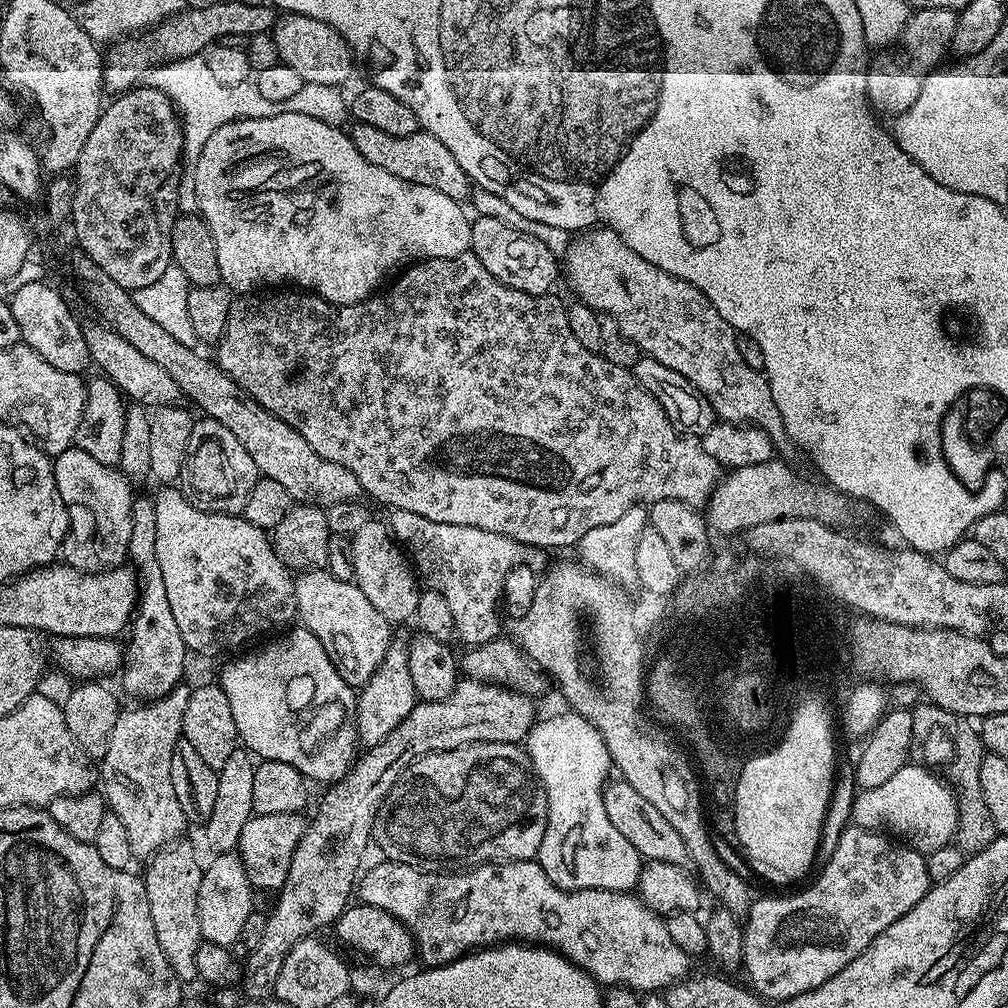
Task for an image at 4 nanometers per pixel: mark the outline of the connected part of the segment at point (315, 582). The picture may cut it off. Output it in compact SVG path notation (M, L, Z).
M327 567L301 571L294 583L299 623L322 642L322 650L326 650L330 662L346 683L368 684L382 658L386 658L386 650L394 639L393 625L374 608L355 582L334 578Z

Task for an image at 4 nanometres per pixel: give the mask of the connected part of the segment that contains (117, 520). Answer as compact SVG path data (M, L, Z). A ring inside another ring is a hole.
M75 446L53 459L57 499L64 507L70 528L60 542L61 559L79 572L103 572L127 561L131 533L131 483L113 465L102 463Z

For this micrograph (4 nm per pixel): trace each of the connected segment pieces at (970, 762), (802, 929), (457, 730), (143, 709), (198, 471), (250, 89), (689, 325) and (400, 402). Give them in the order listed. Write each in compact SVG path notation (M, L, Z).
M921 702L911 709L914 718L914 730L912 731L912 742L915 755L919 763L925 766L937 766L941 764L944 767L942 771L943 779L952 785L956 793L956 805L958 806L958 822L956 823L956 834L954 843L956 847L961 848L966 854L975 854L981 852L983 848L988 848L990 842L996 839L998 833L994 826L994 818L990 818L990 810L986 810L986 802L982 798L982 782L980 781L980 771L982 770L982 758L986 755L986 749L980 740L979 731L972 728L967 719L962 716L955 716L950 710L938 707L931 702Z
M848 826L848 829L836 840L832 848L832 857L824 864L820 877L805 892L797 896L764 896L753 899L746 913L744 930L744 951L742 968L748 971L747 983L765 1001L779 1002L789 1000L803 992L822 986L834 974L842 970L886 926L898 922L928 892L928 861L925 853L909 848L903 842L897 842L884 832L871 832L865 828Z
M461 679L444 700L420 700L372 748L367 749L353 763L352 771L327 789L311 817L294 858L290 858L290 874L278 890L280 896L267 913L266 934L248 953L248 964L242 968L242 989L250 1000L267 1000L275 993L278 974L286 954L294 950L300 940L309 939L319 928L335 925L336 919L350 907L354 889L358 884L360 863L368 852L372 840L372 823L384 800L400 783L400 775L418 758L432 752L445 752L467 744L520 744L538 719L533 697L490 684L483 680Z
M177 686L166 693L164 696L158 696L149 699L147 702L140 702L137 708L125 707L120 713L118 722L114 726L114 734L110 734L110 746L106 750L103 760L99 761L98 764L98 780L102 787L102 795L106 801L107 807L112 811L118 818L122 818L122 826L126 826L126 835L130 837L130 850L132 851L133 857L143 858L151 857L153 854L160 851L162 848L169 847L181 839L180 836L186 829L186 821L182 814L182 805L178 803L178 794L174 794L174 782L170 782L170 754L174 754L174 746L182 738L182 718L186 714L186 702L188 701L189 689L184 686Z
M209 416L193 419L182 473L182 488L189 502L207 512L243 513L246 498L250 498L250 490L260 477L254 458L246 454L246 446L222 422Z
M203 55L187 56L181 60L169 60L167 64L155 65L146 77L146 84L149 88L164 92L180 113L180 125L184 128L184 151L188 154L199 154L202 146L206 146L206 138L210 138L210 134L214 134L218 126L226 126L226 122L277 116L282 108L285 112L306 114L306 118L318 118L318 122L326 122L326 126L335 128L344 128L350 120L350 100L347 95L343 96L340 88L304 83L302 90L298 90L298 94L294 94L290 102L283 105L266 102L254 82L222 86L222 82L218 82L214 79L214 74L210 74Z
M603 226L585 231L569 243L567 252L563 253L562 256L562 272L563 275L564 272L568 275L568 284L572 287L573 294L576 295L573 297L578 298L579 303L589 304L595 312L613 316L618 321L618 330L622 330L622 334L626 334L626 338L630 338L630 342L634 342L634 346L640 349L643 355L662 362L662 366L670 366L670 370L678 370L678 374L682 374L682 378L686 378L686 382L693 384L701 397L710 402L710 406L716 411L717 417L723 423L761 428L772 439L772 443L777 449L789 447L788 432L784 429L782 414L778 410L778 406L774 406L774 394L770 394L767 375L761 369L751 368L746 366L746 362L742 362L742 354L738 354L738 342L736 341L738 333L736 329L730 326L730 322L726 322L726 318L722 318L722 314L718 314L718 310L714 310L714 306L706 298L706 294L702 294L697 288L690 286L690 282L686 282L682 278L674 278L674 274L666 274L666 270L658 270L658 266L646 262L646 258L642 258L642 254L634 254L634 250L630 250L630 246L626 246L626 242L622 242L618 233L611 232L609 228Z
M471 251L463 252L461 256L455 256L454 258L421 260L413 263L399 273L398 279L400 281L389 292L381 291L379 294L369 296L366 300L359 300L357 304L332 304L321 296L305 294L300 290L280 292L277 296L260 296L264 294L241 295L231 301L224 333L221 334L214 348L214 351L216 351L214 359L220 365L221 370L243 392L248 393L251 399L257 400L263 408L273 412L282 422L294 426L294 430L298 430L298 434L302 434L302 438L306 438L306 442L310 442L310 446L314 446L314 450L320 457L330 462L338 462L338 466L346 466L346 470L350 470L350 474L354 474L354 478L358 478L361 489L367 494L369 492L378 503L389 504L389 509L392 510L410 510L410 514L422 514L422 518L430 518L430 522L442 522L454 526L474 526L478 530L490 530L494 534L502 534L512 540L517 540L519 544L532 550L535 550L535 548L568 548L571 544L572 547L579 545L580 539L590 530L594 530L598 526L606 526L610 522L618 522L618 518L622 518L622 514L626 514L626 510L637 506L651 506L660 500L677 500L693 506L707 505L716 485L721 483L722 466L717 460L710 458L710 454L706 454L706 450L701 446L697 437L683 435L672 425L666 410L662 410L662 406L656 401L654 394L646 391L636 381L636 377L632 375L629 369L614 366L614 362L610 362L601 353L586 350L586 346L582 346L582 342L578 342L578 338L574 338L574 334L570 331L565 301L560 301L556 294L531 296L522 290L514 290L510 286L506 286L501 280L494 278L494 274L490 274L490 270L486 270L486 266L482 266L482 262L478 262L478 258L472 255Z

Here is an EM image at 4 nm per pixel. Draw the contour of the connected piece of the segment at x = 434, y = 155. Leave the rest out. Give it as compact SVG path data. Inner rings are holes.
M356 122L351 125L350 135L354 146L358 146L358 154L362 154L366 162L382 166L386 174L394 174L394 178L414 182L418 186L430 186L430 190L442 190L442 194L461 202L469 199L470 181L467 174L462 166L458 166L454 154L450 154L450 150L446 150L446 146L442 146L434 134L421 130L406 138L394 138L394 134L386 134L375 126Z

